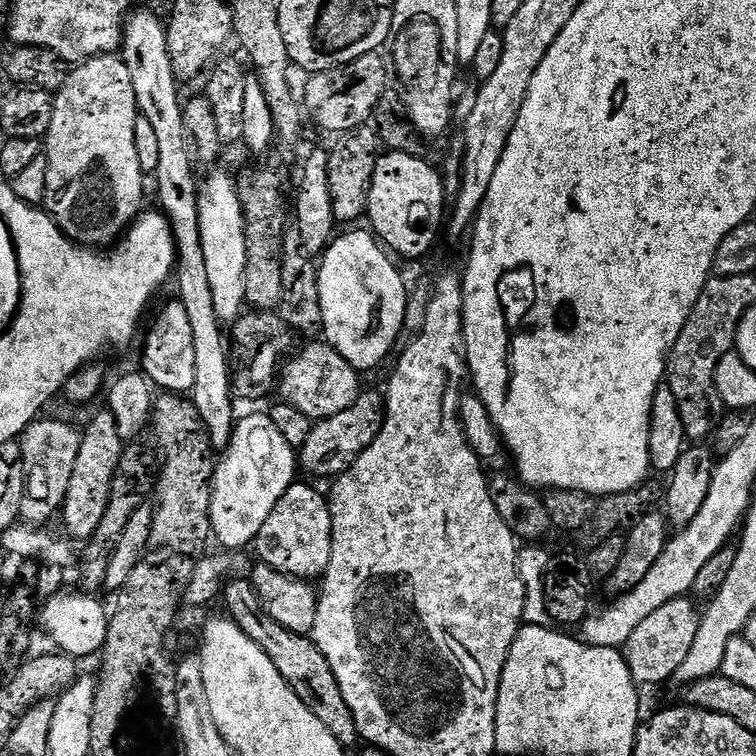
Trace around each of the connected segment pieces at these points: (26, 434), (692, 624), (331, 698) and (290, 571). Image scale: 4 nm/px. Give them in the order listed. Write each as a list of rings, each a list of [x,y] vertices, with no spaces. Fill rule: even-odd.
[[[37,418],[24,429],[18,443],[24,455],[24,493],[20,520],[33,526],[44,526],[52,515],[64,507],[66,490],[70,490],[70,478],[74,474],[74,462],[78,462],[81,429],[64,420]]]
[[[681,598],[666,602],[666,606],[654,610],[654,614],[650,614],[646,622],[641,622],[634,630],[634,634],[630,634],[628,643],[624,645],[622,651],[637,685],[664,684],[668,679],[671,681],[676,675],[678,666],[682,666],[682,661],[686,659],[686,654],[690,654],[690,646],[694,646],[694,638],[698,635],[702,615],[701,609],[699,607],[696,609],[690,601],[691,599]]]
[[[231,579],[222,591],[222,600],[228,603],[227,615],[246,635],[274,662],[274,670],[282,674],[282,678],[298,694],[298,698],[334,734],[334,738],[345,750],[352,750],[361,743],[358,722],[354,722],[354,714],[350,714],[350,706],[346,706],[346,698],[342,698],[342,686],[338,686],[338,678],[334,678],[334,670],[330,670],[330,662],[318,650],[316,643],[308,636],[299,636],[286,626],[274,620],[264,609],[264,600],[257,592],[257,585],[251,579]]]
[[[293,482],[278,498],[270,518],[262,525],[255,538],[254,548],[260,551],[259,559],[274,571],[292,576],[295,580],[316,582],[330,566],[332,549],[332,519],[325,493],[308,484]]]

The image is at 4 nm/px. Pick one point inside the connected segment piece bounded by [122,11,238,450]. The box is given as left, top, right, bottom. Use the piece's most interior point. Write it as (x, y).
(145, 52)

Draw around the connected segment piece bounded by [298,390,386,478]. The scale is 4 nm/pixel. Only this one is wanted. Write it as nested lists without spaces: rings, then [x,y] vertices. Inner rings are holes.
[[[361,391],[360,397],[342,414],[334,414],[325,420],[317,420],[310,430],[310,438],[298,450],[298,464],[312,476],[341,476],[378,438],[384,425],[386,400],[376,392]]]

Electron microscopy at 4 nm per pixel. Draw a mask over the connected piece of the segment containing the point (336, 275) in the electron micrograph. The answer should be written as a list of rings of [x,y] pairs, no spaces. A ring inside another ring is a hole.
[[[371,231],[365,232],[348,232],[345,236],[337,235],[335,239],[324,249],[322,259],[318,264],[320,281],[318,284],[318,292],[320,301],[322,302],[322,336],[327,343],[338,350],[338,354],[342,354],[342,358],[346,358],[346,362],[350,362],[350,366],[354,366],[361,373],[367,374],[371,368],[376,368],[388,355],[392,352],[392,347],[396,344],[400,332],[405,331],[404,319],[406,318],[406,310],[408,309],[408,301],[410,299],[410,288],[404,285],[404,276],[398,269],[392,265],[393,257],[382,247],[379,239]]]

